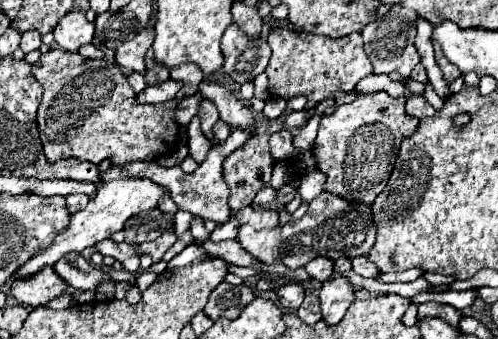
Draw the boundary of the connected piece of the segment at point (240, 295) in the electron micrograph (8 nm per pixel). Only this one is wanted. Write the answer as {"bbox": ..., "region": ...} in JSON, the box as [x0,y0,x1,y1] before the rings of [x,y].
{"bbox":[204,282,256,322],"region":[[[222,282],[210,294],[208,304],[204,306],[204,314],[212,322],[216,322],[220,318],[238,318],[240,312],[254,300],[254,296],[256,294],[246,284],[230,286],[230,284]]]}

